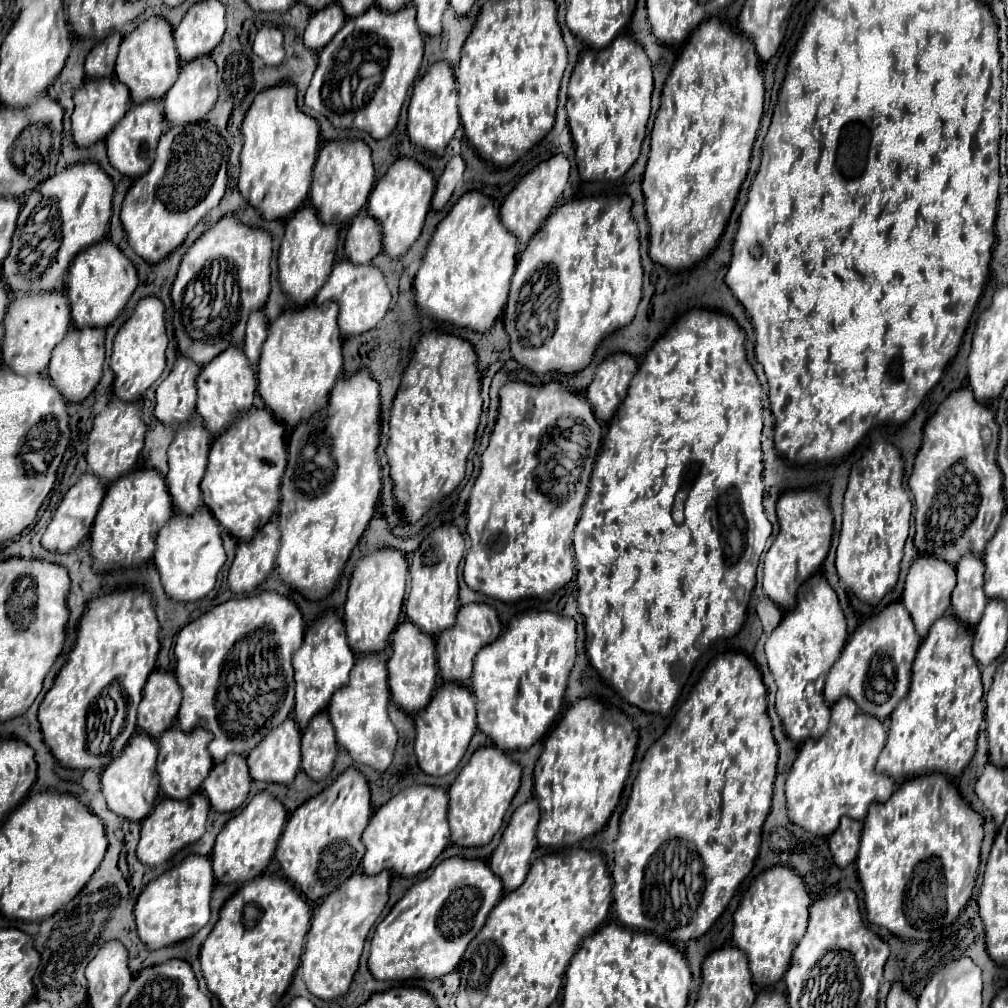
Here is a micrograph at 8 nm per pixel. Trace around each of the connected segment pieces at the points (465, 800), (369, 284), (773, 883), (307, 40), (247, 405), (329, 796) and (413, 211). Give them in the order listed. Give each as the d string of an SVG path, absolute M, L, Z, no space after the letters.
M496 746L476 748L454 784L448 788L452 842L458 846L486 846L500 830L504 814L520 788L520 778L522 768L508 752L500 752Z
M340 260L334 264L324 288L320 288L320 292L316 294L316 304L328 302L328 300L336 300L340 304L340 316L338 316L338 326L342 336L356 336L362 332L368 332L370 328L374 328L390 310L390 290L386 286L386 280L382 276L382 272L374 266L356 266L348 260Z
M768 868L762 874L758 874L756 880L746 890L746 894L734 914L732 938L734 938L734 944L746 954L752 978L758 986L772 986L786 974L792 950L796 948L796 944L800 942L800 938L806 932L810 904L812 904L812 898L808 894L808 890L804 888L804 880L800 880L800 876L796 876L796 872L792 872L790 868Z
M336 2L328 4L328 8L322 8L320 12L314 12L304 32L304 44L310 50L322 50L328 40L332 40L334 34L344 26L344 20L344 10Z
M232 346L202 368L196 386L198 386L198 402L196 402L198 416L204 420L206 430L210 434L222 434L226 426L232 424L240 412L252 408L256 394L256 374L248 364L244 350L240 346Z
M348 768L326 790L306 800L288 818L276 848L282 872L306 898L318 900L328 896L358 870L364 856L360 838L370 816L370 786L362 772Z
M398 158L388 172L376 182L370 200L368 200L368 212L374 216L384 230L384 250L392 256L398 258L402 256L418 238L426 212L430 208L432 196L436 190L436 180L434 174L422 166L416 158Z

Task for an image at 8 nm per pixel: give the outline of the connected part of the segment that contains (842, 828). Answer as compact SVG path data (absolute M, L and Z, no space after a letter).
M844 818L844 820L840 820L840 826L836 828L836 832L832 832L828 836L828 844L832 850L834 862L840 868L848 866L856 858L858 844L860 844L860 828L862 828L860 820Z

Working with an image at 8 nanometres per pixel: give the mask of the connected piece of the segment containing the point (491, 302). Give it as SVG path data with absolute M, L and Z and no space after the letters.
M478 190L466 192L454 204L448 216L438 224L426 248L424 264L420 266L414 278L416 300L420 306L420 312L436 320L446 320L446 322L452 322L456 326L464 326L476 332L490 330L490 326L500 316L508 300L508 288L510 288L510 278L516 266L516 254L518 254L518 240L504 228L504 224L500 224L500 216L498 216L494 202Z

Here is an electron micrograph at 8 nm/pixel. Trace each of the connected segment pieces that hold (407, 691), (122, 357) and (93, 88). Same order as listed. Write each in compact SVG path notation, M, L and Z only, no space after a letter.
M412 622L398 624L396 632L392 632L392 654L388 658L388 686L396 706L408 714L426 708L436 686L436 674L434 638L426 632L420 632L420 628L416 628Z
M156 296L142 298L132 316L124 322L114 338L114 352L110 360L110 368L114 370L114 394L120 400L136 402L162 374L166 366L166 322L164 322L164 306Z
M106 76L104 80L84 80L84 84L74 92L74 112L72 112L72 136L78 146L90 146L96 140L106 138L106 134L116 126L116 122L130 108L130 94L116 76Z

